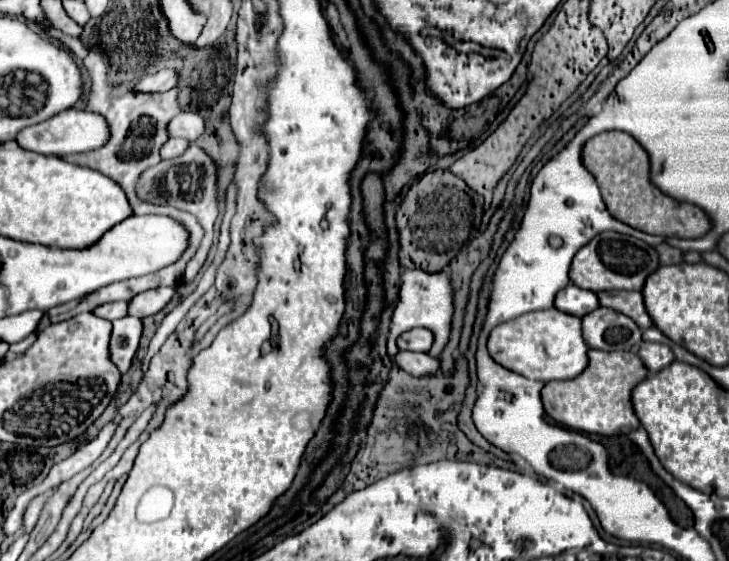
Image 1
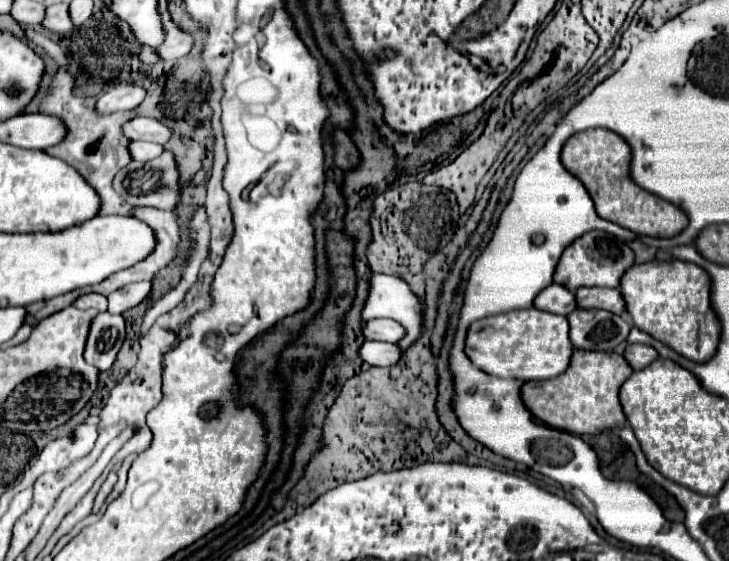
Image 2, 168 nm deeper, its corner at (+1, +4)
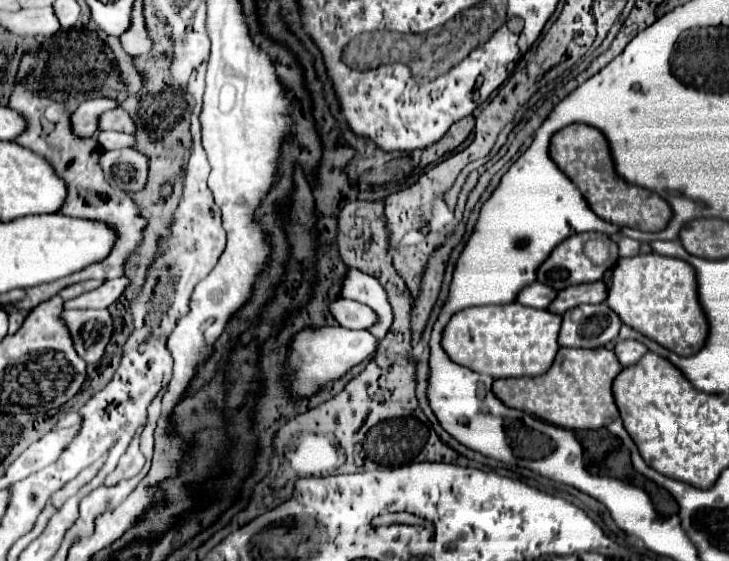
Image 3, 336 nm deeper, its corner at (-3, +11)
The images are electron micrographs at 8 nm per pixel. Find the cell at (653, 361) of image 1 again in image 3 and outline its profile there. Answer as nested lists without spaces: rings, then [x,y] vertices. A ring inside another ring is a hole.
[[[621,340],[615,346],[615,354],[623,366],[633,366],[647,354],[647,346],[637,340]]]

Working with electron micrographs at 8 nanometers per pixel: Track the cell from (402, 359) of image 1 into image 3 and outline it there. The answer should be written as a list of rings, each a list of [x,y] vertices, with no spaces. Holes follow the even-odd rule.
[[[323,326],[323,328],[317,328],[317,330],[299,332],[295,336],[295,340],[291,342],[291,356],[289,356],[289,362],[287,362],[287,366],[291,370],[295,370],[295,380],[293,380],[293,386],[291,386],[293,396],[317,392],[325,382],[343,376],[351,366],[373,356],[377,352],[377,348],[379,348],[379,338],[375,338],[367,330]]]

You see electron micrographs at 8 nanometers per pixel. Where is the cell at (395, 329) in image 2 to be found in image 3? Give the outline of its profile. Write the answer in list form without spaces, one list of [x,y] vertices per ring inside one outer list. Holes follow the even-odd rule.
[[[339,298],[337,302],[333,302],[331,312],[341,326],[353,328],[353,330],[367,330],[379,322],[379,316],[375,314],[375,310],[347,298]]]

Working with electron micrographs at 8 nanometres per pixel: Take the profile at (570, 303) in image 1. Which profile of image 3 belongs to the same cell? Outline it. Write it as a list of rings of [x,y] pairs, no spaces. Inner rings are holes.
[[[535,282],[531,286],[527,286],[525,290],[519,292],[517,302],[523,306],[531,306],[531,308],[549,308],[549,304],[557,298],[557,290],[543,284],[543,282]]]

